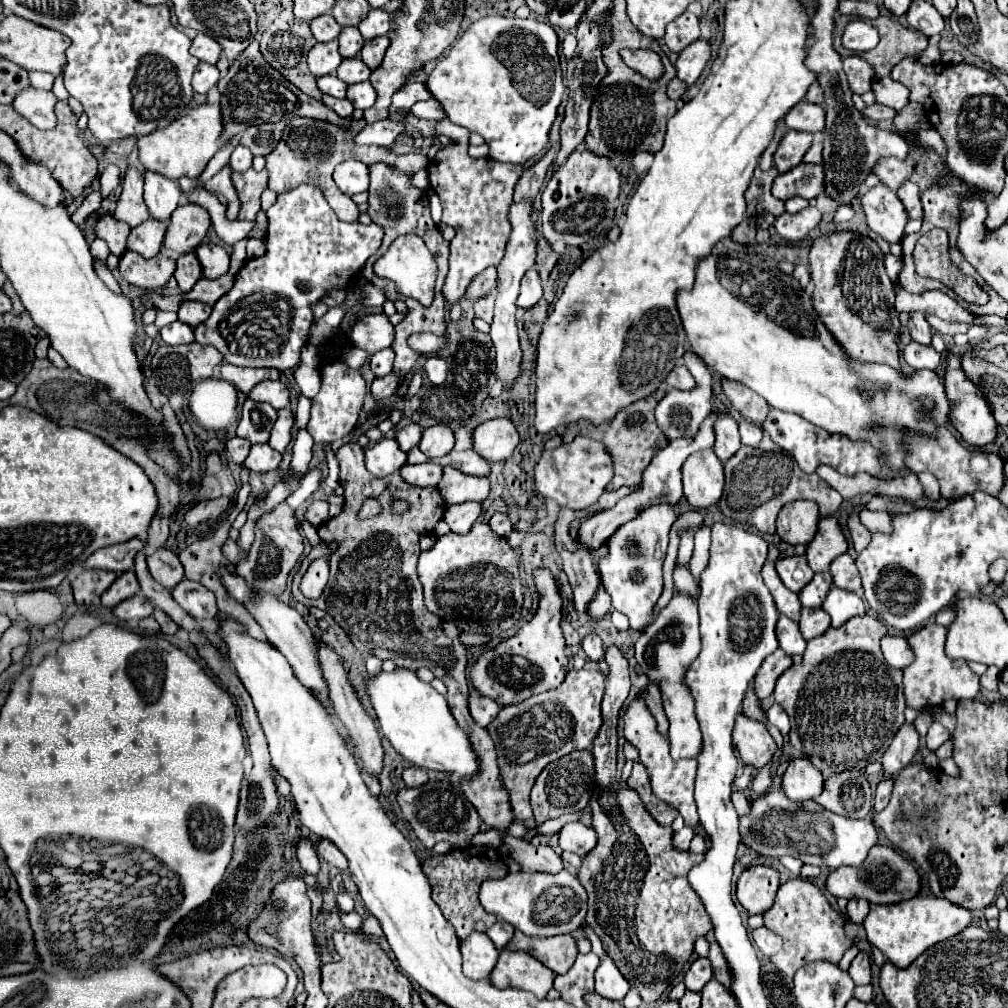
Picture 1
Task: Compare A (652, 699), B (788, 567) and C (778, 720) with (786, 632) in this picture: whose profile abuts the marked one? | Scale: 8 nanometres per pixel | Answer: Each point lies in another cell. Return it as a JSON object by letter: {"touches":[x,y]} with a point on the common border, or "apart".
{"A":"apart","B":"apart","C":"apart"}

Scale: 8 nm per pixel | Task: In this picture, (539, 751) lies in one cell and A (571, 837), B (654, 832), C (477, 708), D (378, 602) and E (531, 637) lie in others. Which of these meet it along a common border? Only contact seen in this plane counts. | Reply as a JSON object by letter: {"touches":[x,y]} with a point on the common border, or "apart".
{"A":"apart","B":{"touches":[600,713]},"C":{"touches":[495,717]},"D":{"touches":[500,773]},"E":{"touches":[536,694]}}

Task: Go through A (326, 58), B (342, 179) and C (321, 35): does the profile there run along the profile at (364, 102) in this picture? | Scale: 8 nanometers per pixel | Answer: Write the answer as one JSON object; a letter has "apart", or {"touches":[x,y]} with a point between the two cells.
{"A":"apart","B":"apart","C":"apart"}

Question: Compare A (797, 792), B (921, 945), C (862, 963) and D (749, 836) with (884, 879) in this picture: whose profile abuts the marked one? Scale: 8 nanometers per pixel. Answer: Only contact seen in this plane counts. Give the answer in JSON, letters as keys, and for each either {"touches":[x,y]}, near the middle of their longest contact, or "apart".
{"A":"apart","B":{"touches":[896,902]},"C":"apart","D":{"touches":[858,864]}}

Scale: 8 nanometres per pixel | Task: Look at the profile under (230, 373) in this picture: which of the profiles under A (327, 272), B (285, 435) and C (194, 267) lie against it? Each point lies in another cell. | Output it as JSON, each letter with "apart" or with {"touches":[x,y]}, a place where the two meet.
{"A":{"touches":[253,367]},"B":"apart","C":"apart"}

